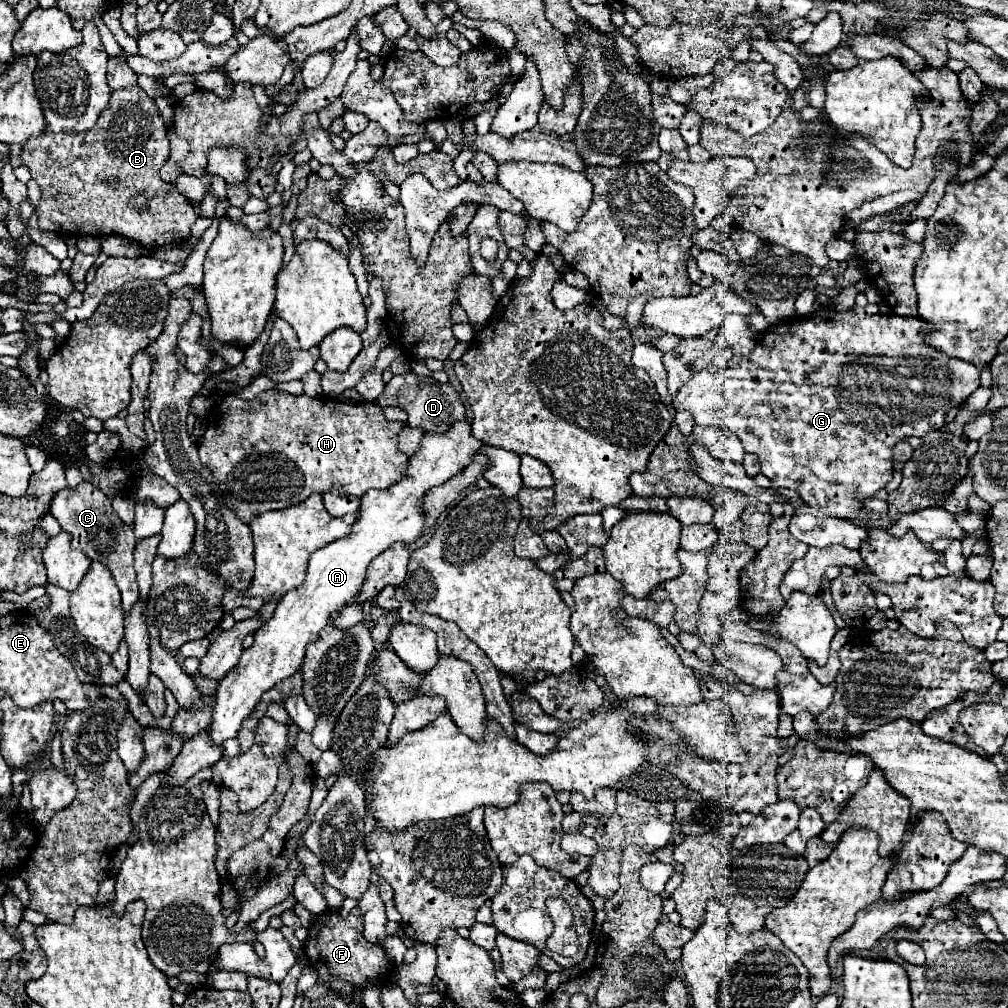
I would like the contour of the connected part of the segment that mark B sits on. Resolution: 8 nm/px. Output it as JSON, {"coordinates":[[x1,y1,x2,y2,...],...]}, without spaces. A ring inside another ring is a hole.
{"coordinates":[[130,86,130,88,122,88,122,90,112,92,112,102,108,104,108,110,104,110,104,114,100,116,100,122,92,130,82,132,82,134,80,132,76,132,76,134,74,132,58,132,58,134,54,134,52,130,48,130,40,138,30,138,24,144,24,148,22,148,22,162,30,170,32,178,42,188,42,198,40,198,40,204,38,204,38,226,40,226,40,230,48,230,48,232,54,232,58,236,96,236,96,238,106,238,106,236,112,236,112,234,120,234,120,236,128,236,128,238,140,242,146,248,160,248,164,244,180,244,180,242,188,240,190,238,190,226,198,218,194,208,192,208,192,204,188,202,188,198,184,194,180,194,174,184,168,184,168,182,164,182,160,178,160,168,164,166,166,160,168,160,166,124,164,124,164,120,160,116,160,110,154,104,154,100,144,90,140,90,140,86],[106,180,116,180,118,186,108,186],[138,191,145,195,148,202,148,210,140,212,133,206,130,206,130,198]]}

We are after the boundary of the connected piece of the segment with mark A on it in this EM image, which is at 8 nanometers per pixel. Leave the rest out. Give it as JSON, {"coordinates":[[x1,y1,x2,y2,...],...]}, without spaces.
{"coordinates":[[456,422,446,434,424,434,420,450,410,456,408,474,402,482,384,488,384,490,368,490,360,502,358,520,352,526,352,532,340,540,330,542,322,550,316,550,310,556,310,566,304,582,284,594,278,602,274,616,262,624,262,628,254,634,252,648,244,650,240,662,224,676,218,684,216,706,212,712,212,722,208,726,210,742,220,746,228,738,236,738,242,722,250,718,262,694,268,692,278,682,290,678,304,660,304,650,308,642,314,642,320,630,328,624,328,616,334,610,340,610,348,598,356,596,364,582,364,574,370,562,388,550,396,542,412,544,422,536,424,528,424,512,420,510,420,502,424,494,454,478,468,462,472,454,480,450,482,442,470,436,468,422]]}

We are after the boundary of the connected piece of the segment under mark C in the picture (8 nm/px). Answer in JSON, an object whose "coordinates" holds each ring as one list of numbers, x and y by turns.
{"coordinates":[[82,482,76,490,66,488,64,492,56,494,56,498,52,500,52,508,50,514,60,522,60,526,72,534,72,546,82,550,88,558,104,562,108,566,108,570,112,572,116,586,122,592,122,610,124,614,128,614,132,610,132,606,136,604,136,600,140,598,138,594,138,584,136,584,136,574,134,574,134,566,132,566,132,552,136,546,136,536,132,532,132,528,120,522,120,518,114,514,112,506,110,506,110,498,103,494,90,482]]}

